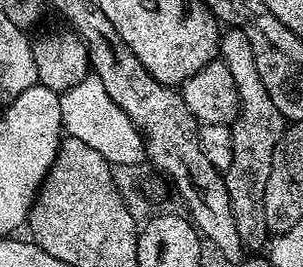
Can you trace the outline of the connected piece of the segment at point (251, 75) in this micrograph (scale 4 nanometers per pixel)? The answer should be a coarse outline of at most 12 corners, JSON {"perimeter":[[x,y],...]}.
{"perimeter":[[243,32],[220,35],[241,101],[223,172],[242,243],[263,248],[271,160],[287,123]]}

